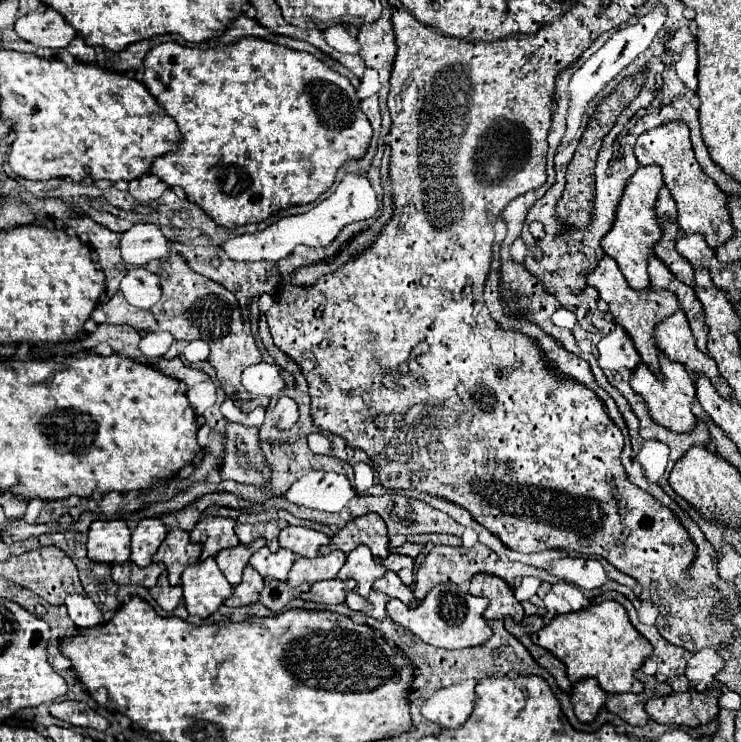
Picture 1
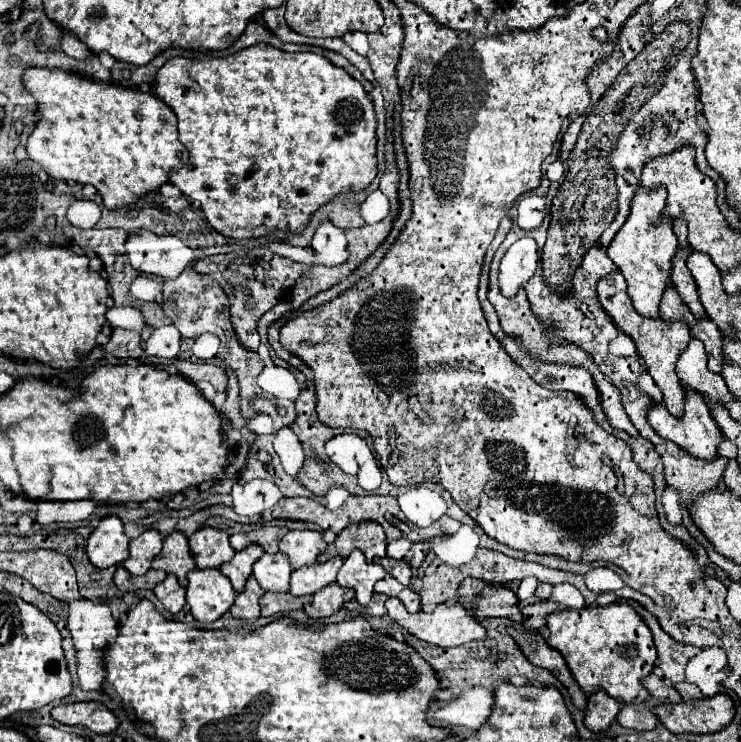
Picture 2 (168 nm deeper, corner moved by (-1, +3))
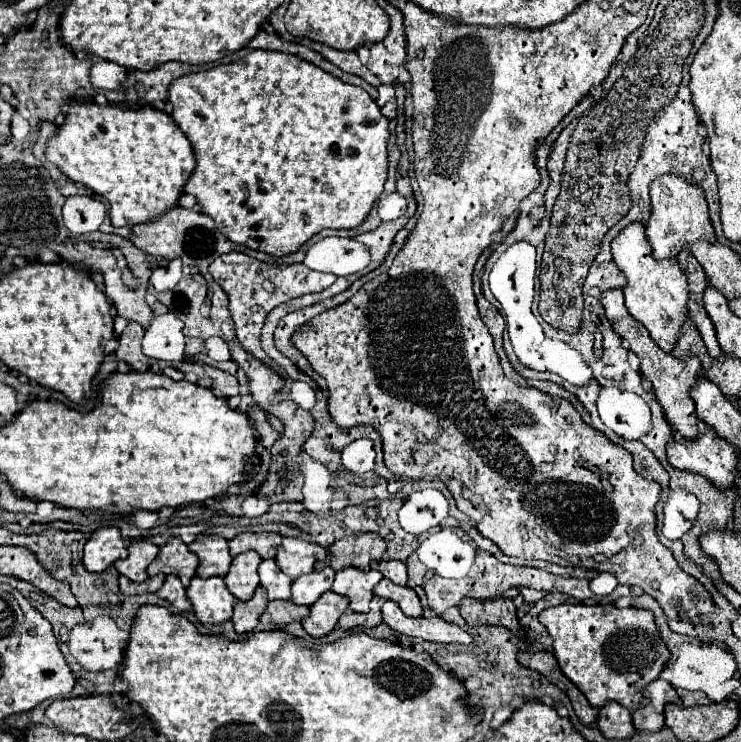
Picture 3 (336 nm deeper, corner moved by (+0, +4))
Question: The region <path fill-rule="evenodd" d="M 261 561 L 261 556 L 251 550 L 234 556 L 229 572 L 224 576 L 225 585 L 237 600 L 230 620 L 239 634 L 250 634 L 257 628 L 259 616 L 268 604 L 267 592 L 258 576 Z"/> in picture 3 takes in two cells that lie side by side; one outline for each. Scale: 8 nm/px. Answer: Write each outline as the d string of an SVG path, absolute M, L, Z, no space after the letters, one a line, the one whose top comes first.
M251 550L232 557L231 567L225 574L224 581L237 601L250 600L260 585L258 567L261 561L261 556Z
M257 586L253 596L247 601L237 601L235 603L234 612L230 619L234 624L235 632L242 634L250 634L260 623L260 615L267 607L267 592L263 586Z

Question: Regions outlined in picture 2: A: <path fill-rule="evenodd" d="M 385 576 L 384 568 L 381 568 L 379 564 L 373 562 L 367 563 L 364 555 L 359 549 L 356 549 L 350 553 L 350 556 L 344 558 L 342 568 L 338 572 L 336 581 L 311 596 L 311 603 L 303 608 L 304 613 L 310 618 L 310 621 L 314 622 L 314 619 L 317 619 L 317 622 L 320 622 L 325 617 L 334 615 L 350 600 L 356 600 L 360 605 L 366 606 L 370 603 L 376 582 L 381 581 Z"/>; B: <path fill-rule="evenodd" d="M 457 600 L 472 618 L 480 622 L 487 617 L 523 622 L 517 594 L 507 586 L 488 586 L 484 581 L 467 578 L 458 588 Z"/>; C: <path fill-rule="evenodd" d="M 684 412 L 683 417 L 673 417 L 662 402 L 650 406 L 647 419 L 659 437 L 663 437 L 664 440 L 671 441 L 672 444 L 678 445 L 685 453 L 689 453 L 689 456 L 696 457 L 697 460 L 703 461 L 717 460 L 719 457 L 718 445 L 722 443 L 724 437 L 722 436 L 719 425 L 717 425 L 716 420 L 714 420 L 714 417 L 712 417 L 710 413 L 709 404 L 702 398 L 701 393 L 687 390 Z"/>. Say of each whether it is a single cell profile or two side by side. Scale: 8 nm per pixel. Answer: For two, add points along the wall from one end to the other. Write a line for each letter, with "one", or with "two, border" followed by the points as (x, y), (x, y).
A: two, border (334, 582), (350, 588), (355, 599)
B: one
C: one

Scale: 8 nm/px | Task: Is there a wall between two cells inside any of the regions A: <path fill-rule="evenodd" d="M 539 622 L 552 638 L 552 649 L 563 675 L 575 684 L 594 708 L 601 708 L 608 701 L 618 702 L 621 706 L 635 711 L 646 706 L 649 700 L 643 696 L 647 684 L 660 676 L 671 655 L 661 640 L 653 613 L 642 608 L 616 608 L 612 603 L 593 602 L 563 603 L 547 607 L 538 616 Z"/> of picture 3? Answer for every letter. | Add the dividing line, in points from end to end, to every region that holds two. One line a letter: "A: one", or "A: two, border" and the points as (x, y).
A: one

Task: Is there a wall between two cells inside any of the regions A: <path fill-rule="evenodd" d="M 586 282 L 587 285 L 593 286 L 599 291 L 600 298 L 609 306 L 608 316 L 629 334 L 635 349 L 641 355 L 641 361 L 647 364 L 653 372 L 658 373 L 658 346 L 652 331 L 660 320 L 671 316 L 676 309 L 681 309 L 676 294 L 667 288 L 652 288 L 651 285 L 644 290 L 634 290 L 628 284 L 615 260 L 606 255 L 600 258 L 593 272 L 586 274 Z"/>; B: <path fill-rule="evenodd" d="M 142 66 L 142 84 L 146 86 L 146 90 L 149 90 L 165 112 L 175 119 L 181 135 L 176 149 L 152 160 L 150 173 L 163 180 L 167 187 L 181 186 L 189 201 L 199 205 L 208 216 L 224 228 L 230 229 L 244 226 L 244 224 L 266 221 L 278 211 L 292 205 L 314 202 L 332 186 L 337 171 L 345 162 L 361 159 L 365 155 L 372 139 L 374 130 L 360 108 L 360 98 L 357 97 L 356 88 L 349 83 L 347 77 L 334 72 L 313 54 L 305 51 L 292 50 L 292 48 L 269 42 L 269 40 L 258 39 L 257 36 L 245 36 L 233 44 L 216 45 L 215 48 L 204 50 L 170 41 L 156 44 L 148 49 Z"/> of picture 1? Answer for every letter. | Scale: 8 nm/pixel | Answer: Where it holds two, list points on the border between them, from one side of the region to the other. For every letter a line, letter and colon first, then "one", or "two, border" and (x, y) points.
A: one
B: one

